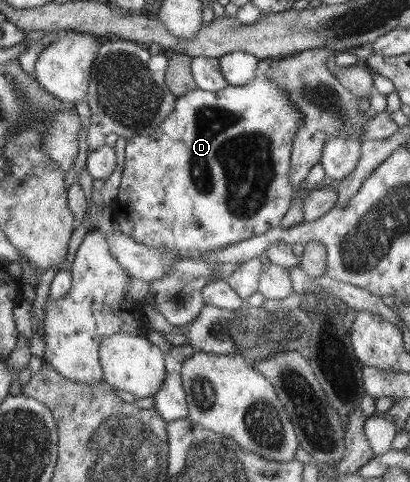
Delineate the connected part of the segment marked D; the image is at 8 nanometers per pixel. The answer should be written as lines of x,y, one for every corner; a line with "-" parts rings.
257,76
244,85
227,85
223,90
209,92
195,89
176,98
173,112
159,124
151,134
143,134
126,139
124,169
117,195
120,208
113,208
113,220
119,224
120,232
147,247
175,251
179,255
195,257
203,251
227,247
281,225
281,219
291,206
291,194
295,190
291,184
291,153
293,140
299,132
299,124
304,124
304,114
287,99
287,91
269,76

